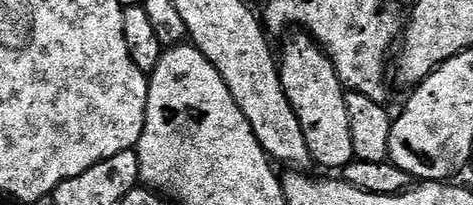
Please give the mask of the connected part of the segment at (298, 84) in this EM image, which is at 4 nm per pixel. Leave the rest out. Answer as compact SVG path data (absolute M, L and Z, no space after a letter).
M304 31L294 32L293 35L285 54L279 57L281 86L295 115L299 115L310 158L325 169L344 170L355 160L351 147L349 108L345 102L347 90L341 84L333 61L325 54L325 50Z

